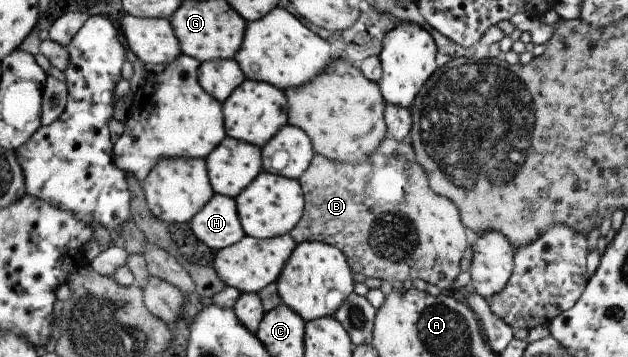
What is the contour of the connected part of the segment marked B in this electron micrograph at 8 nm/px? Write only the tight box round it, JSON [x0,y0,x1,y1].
[289,136,466,292]

